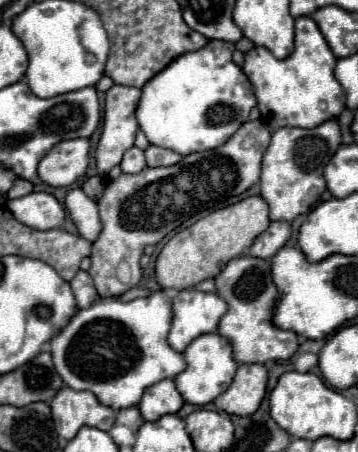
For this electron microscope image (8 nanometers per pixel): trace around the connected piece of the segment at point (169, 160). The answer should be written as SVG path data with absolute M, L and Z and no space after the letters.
M150 146L146 150L148 166L172 166L172 164L178 164L178 160L182 160L180 154L166 150L166 148L160 148L160 146Z

